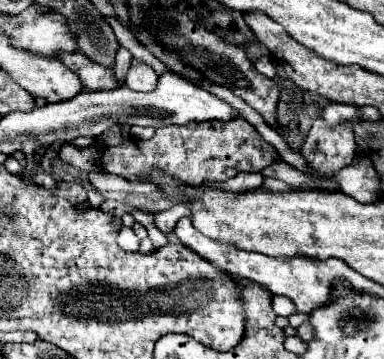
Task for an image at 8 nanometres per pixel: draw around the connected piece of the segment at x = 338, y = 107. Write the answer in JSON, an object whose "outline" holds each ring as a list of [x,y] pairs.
{"outline":[[[329,104],[327,108],[323,108],[321,112],[321,118],[327,122],[327,124],[343,124],[343,122],[351,122],[351,124],[357,124],[361,118],[357,114],[357,110],[353,106],[347,106],[347,104]]]}

